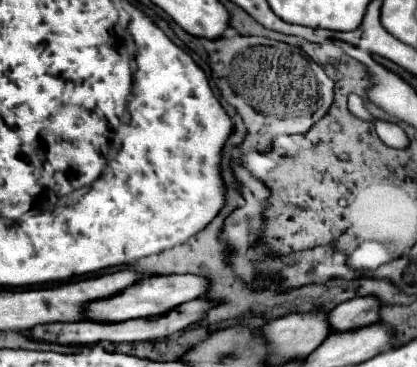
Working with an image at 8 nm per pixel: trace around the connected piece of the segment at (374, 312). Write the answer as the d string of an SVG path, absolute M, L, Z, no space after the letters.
M354 297L350 301L340 303L330 311L332 331L350 331L364 327L368 323L376 323L380 319L380 309L384 303L378 297Z

